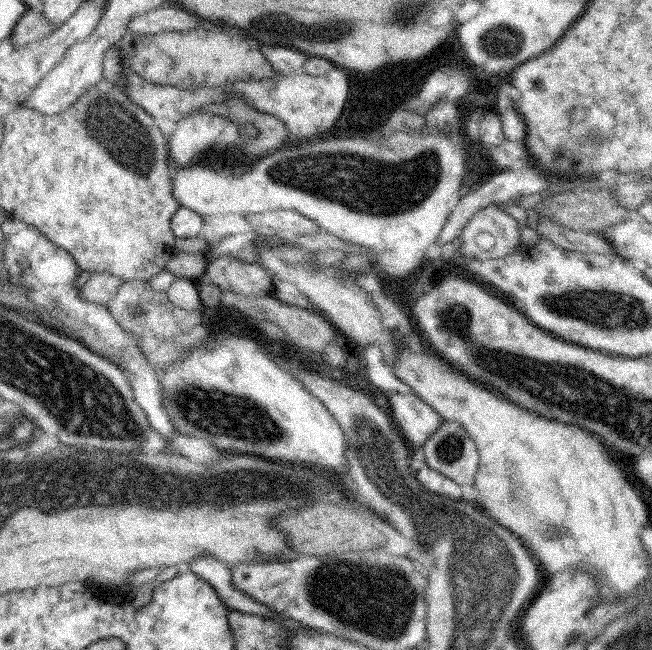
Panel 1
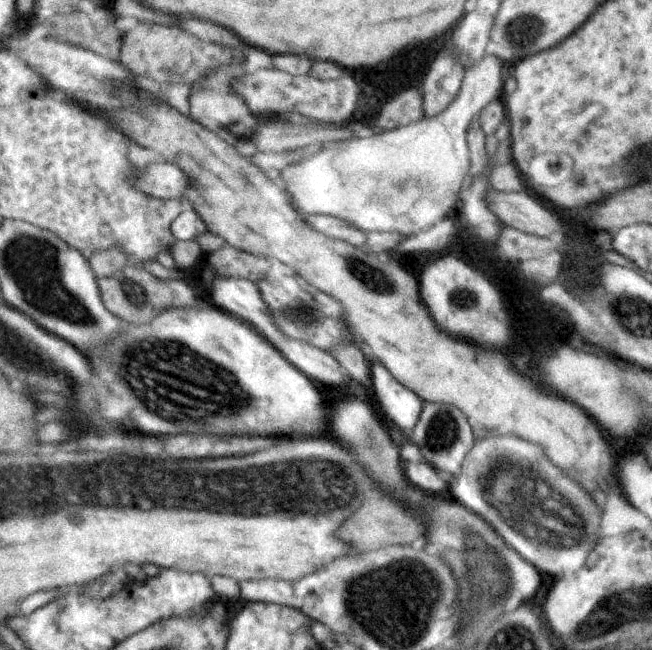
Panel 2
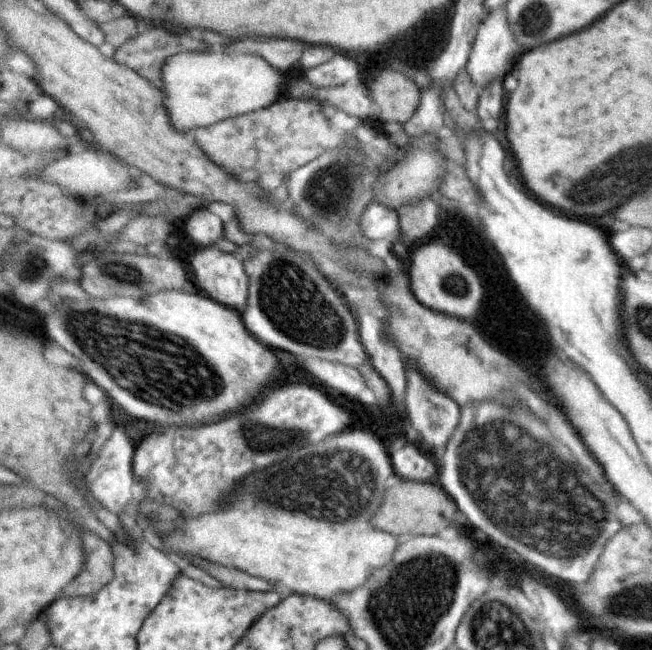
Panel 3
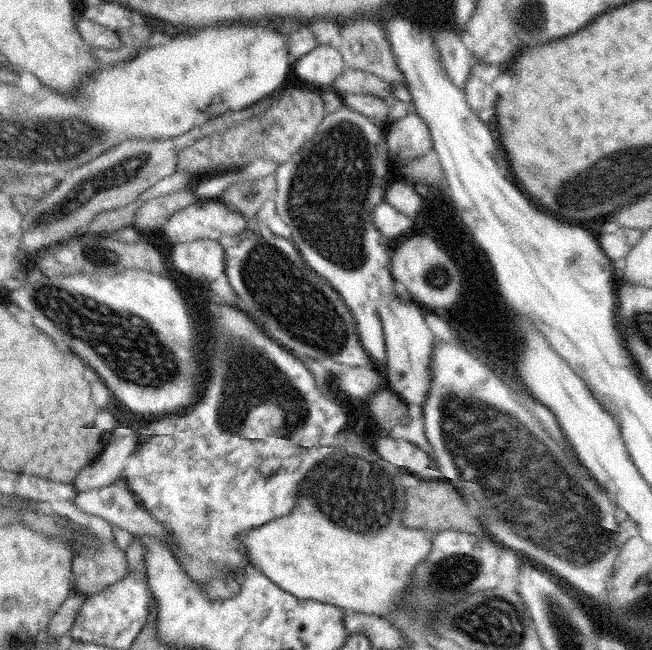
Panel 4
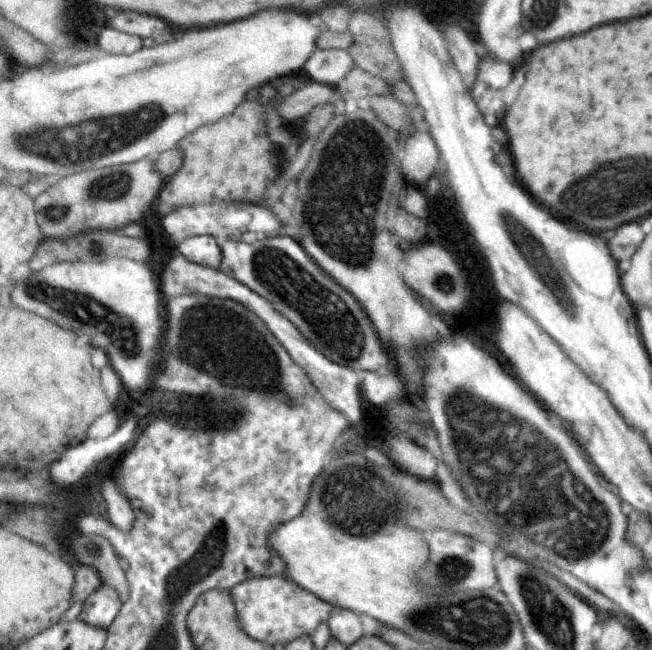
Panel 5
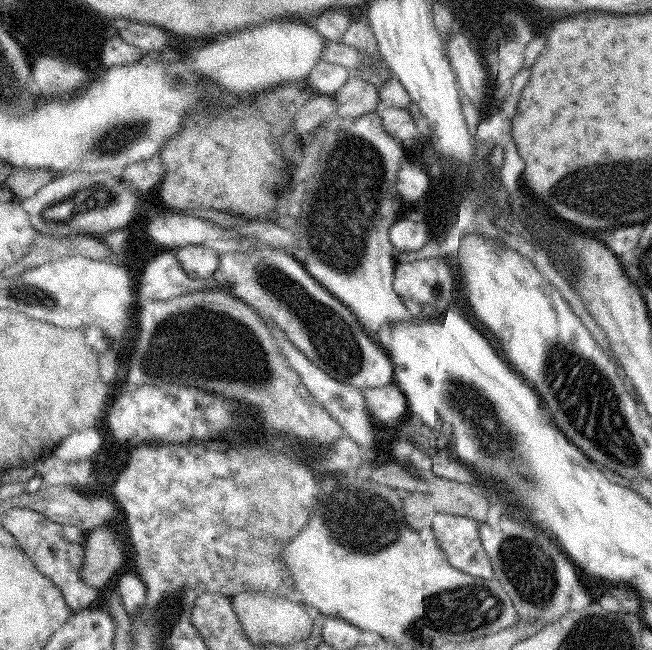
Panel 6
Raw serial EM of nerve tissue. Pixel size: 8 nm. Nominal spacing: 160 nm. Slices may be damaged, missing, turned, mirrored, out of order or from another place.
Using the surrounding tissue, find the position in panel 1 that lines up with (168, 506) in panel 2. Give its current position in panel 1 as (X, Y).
(168, 506)

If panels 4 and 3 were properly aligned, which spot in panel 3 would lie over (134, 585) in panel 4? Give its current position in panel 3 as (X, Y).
(124, 583)

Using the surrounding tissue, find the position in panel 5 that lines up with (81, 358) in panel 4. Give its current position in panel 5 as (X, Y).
(91, 360)

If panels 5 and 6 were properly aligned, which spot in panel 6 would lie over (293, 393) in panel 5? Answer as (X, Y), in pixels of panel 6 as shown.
(292, 402)

